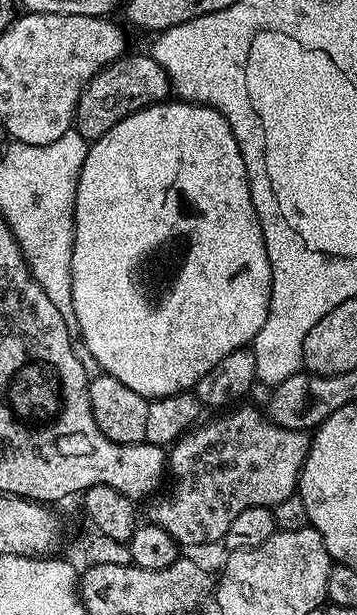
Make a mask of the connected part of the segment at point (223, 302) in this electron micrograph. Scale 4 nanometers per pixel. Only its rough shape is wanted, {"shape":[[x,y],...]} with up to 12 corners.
{"shape":[[229,121],[88,146],[71,288],[148,401],[254,344],[269,257]]}

